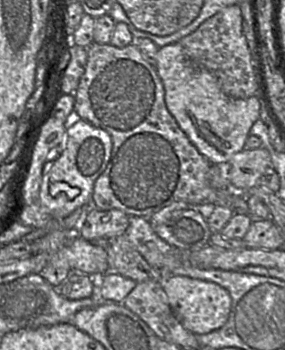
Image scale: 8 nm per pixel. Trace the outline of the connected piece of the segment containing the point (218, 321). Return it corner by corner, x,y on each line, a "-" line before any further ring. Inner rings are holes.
181,275
165,276
163,288
168,302
185,329
193,334
207,334
221,328
228,320
232,300
220,285

